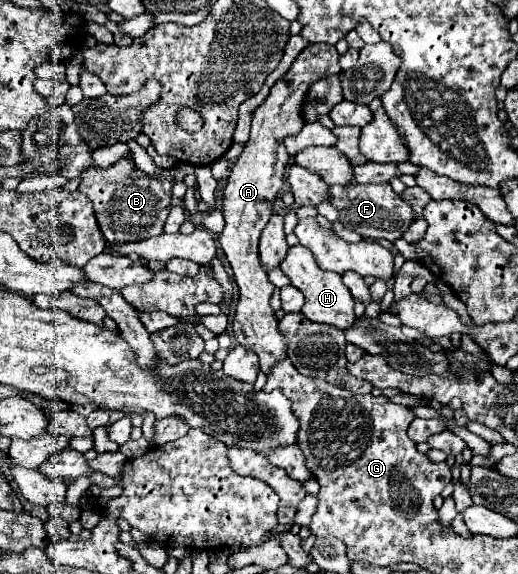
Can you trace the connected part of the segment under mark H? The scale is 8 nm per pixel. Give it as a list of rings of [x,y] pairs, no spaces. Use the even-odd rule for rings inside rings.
[[[302,245],[290,247],[288,253],[286,253],[286,259],[280,263],[280,269],[290,277],[292,285],[298,287],[302,291],[302,295],[306,297],[302,313],[310,321],[336,325],[338,329],[346,329],[348,325],[354,323],[354,319],[356,319],[356,315],[354,315],[354,299],[352,299],[348,287],[342,283],[342,277],[338,273],[322,271],[308,247],[302,247]]]

